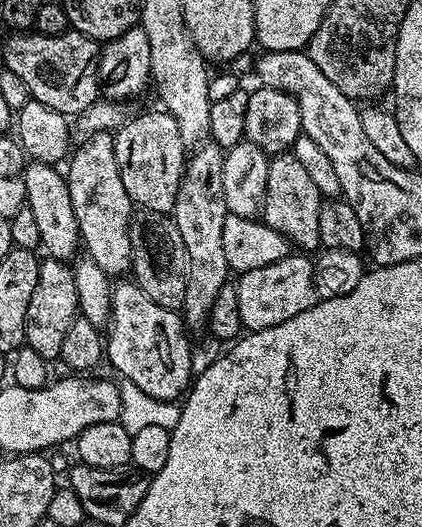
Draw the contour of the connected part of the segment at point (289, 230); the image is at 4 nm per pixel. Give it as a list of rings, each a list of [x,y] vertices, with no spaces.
[[[278,154],[273,157],[268,166],[268,186],[262,199],[260,219],[272,230],[285,236],[295,249],[303,253],[313,253],[313,248],[320,245],[320,210],[322,209],[323,196],[312,178],[296,162],[292,154]]]

